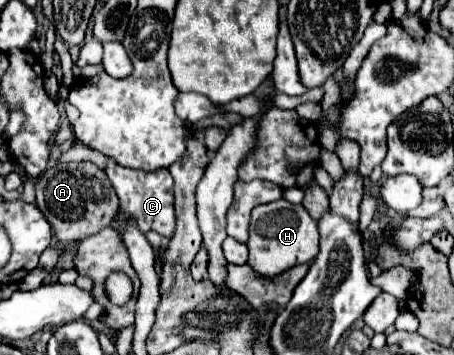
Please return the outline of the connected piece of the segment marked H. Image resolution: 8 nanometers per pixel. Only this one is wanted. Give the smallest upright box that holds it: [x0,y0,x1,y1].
[246,200,318,276]

